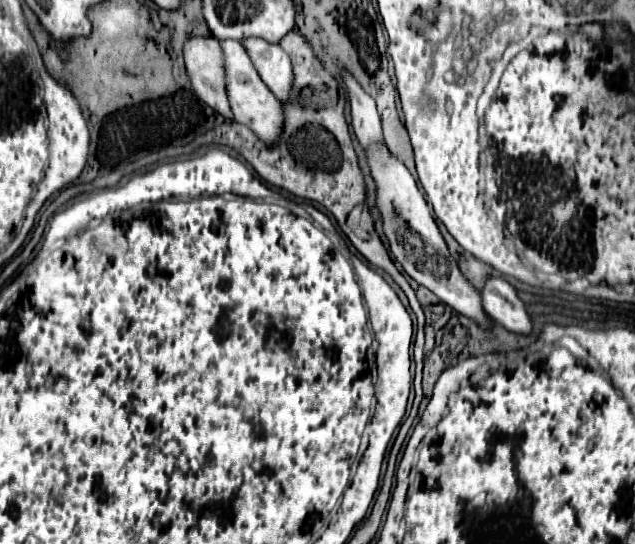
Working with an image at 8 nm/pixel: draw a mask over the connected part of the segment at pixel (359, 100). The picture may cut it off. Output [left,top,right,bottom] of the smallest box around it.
[341,73,385,151]

